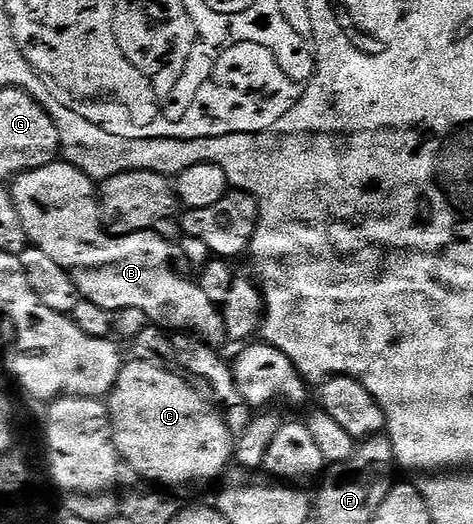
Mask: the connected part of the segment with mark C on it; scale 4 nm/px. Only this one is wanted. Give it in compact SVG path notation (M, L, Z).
M131 359L124 364L121 375L109 394L115 449L126 468L156 486L207 485L210 481L217 480L227 468L232 468L236 438L227 426L224 414L191 386L192 382L186 376L171 372L175 371L148 361Z

